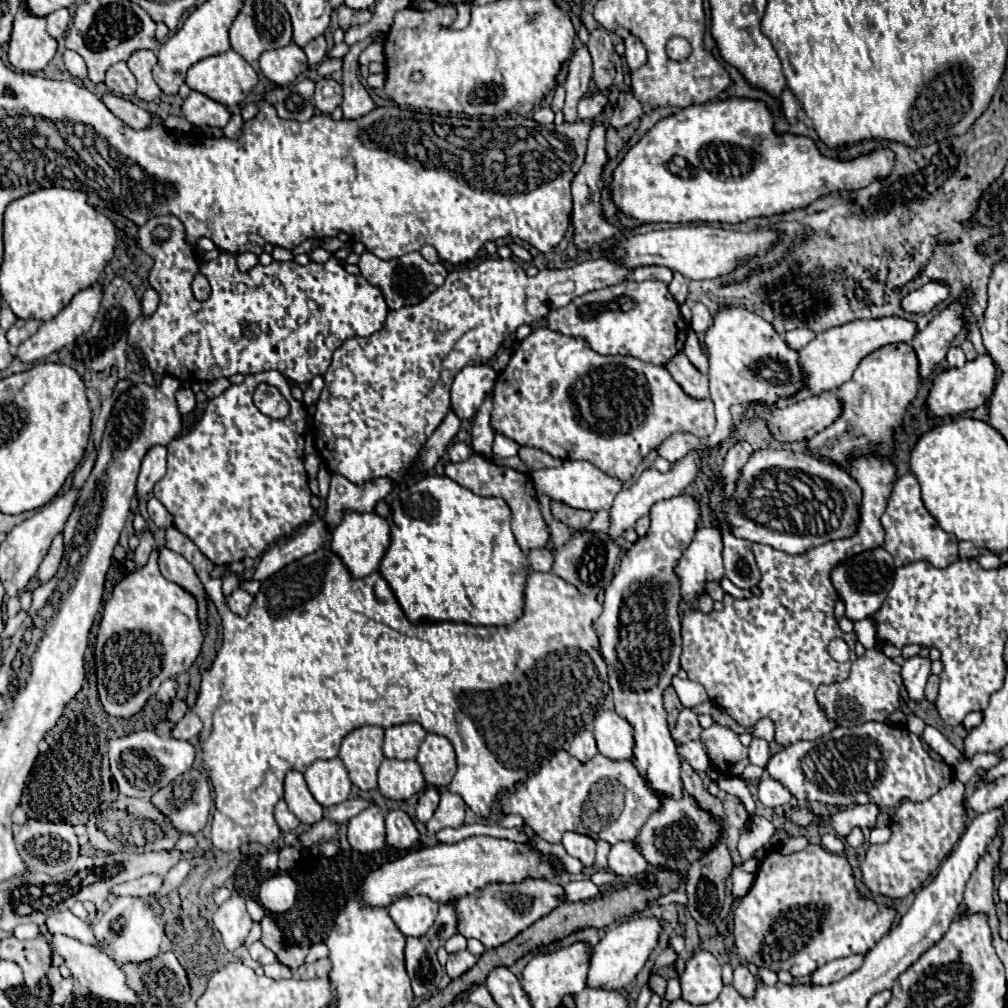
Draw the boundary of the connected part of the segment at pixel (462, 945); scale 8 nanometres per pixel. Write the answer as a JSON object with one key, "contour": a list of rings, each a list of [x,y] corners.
{"contour":[[[452,935],[446,943],[444,943],[444,949],[448,951],[448,953],[456,953],[456,951],[462,951],[462,949],[466,949],[466,939],[462,937],[462,935]]]}

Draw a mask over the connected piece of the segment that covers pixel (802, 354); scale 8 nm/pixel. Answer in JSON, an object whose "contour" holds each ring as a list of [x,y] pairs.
{"contour":[[[896,315],[878,317],[878,319],[854,319],[854,321],[848,321],[844,325],[836,325],[832,329],[826,329],[826,331],[818,333],[806,347],[802,347],[798,351],[798,363],[800,363],[800,369],[802,369],[802,387],[800,387],[800,391],[796,391],[792,397],[778,397],[776,403],[772,403],[772,405],[764,403],[764,401],[748,403],[742,421],[758,419],[768,411],[784,409],[788,405],[794,405],[794,403],[806,399],[806,397],[820,395],[822,391],[828,391],[828,389],[838,389],[842,383],[846,383],[852,377],[856,365],[868,353],[872,353],[872,351],[876,351],[876,349],[880,349],[888,343],[900,343],[900,341],[910,343],[916,333],[918,333],[916,321],[896,317]]]}

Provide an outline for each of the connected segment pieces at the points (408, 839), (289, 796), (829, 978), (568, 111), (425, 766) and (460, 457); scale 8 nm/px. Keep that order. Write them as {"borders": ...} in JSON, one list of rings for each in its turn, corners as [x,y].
{"borders":[[[[392,809],[386,815],[386,841],[396,849],[410,849],[418,841],[418,831],[412,819],[402,809]]],[[[292,771],[286,775],[284,801],[288,803],[288,809],[292,809],[292,813],[296,813],[296,817],[306,827],[318,823],[324,817],[324,807],[312,797],[312,793],[306,787],[304,775],[298,771]]],[[[852,955],[852,957],[844,957],[844,959],[836,959],[830,961],[828,965],[820,967],[816,973],[812,973],[812,985],[828,985],[834,981],[844,979],[848,973],[856,971],[862,965],[864,957],[862,955]]],[[[580,47],[572,55],[572,63],[568,69],[568,77],[564,83],[566,89],[566,103],[564,103],[564,121],[574,123],[576,121],[576,105],[586,95],[592,79],[592,59],[586,47]]],[[[436,733],[426,735],[416,761],[422,769],[424,779],[436,787],[450,785],[456,773],[456,753],[452,743]]],[[[452,443],[450,449],[448,449],[448,455],[450,455],[450,461],[466,461],[470,455],[474,455],[476,451],[466,445],[466,443]]]]}

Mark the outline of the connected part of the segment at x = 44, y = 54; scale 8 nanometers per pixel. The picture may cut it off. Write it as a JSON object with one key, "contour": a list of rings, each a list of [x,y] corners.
{"contour":[[[22,1],[14,19],[12,39],[8,43],[10,65],[24,73],[36,73],[50,63],[56,55],[56,47],[56,39],[46,31],[46,17],[30,13]]]}

